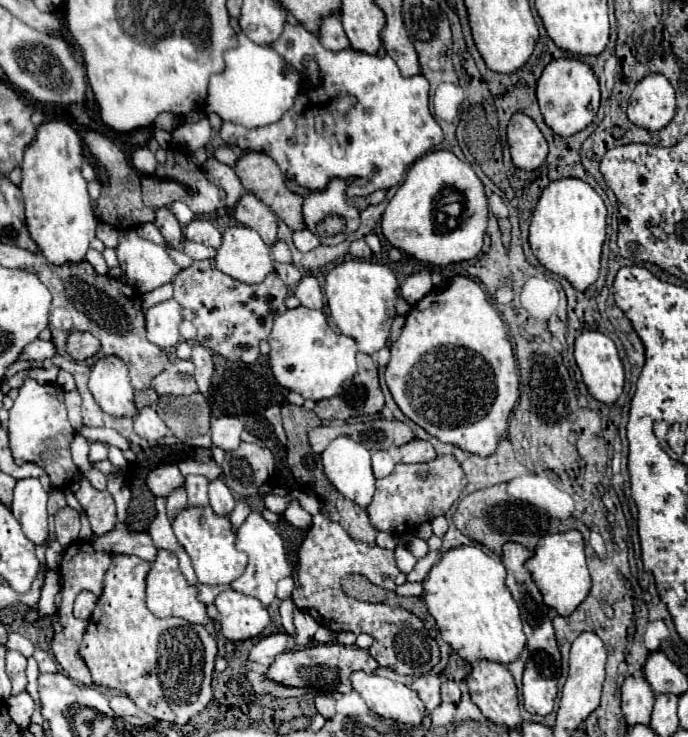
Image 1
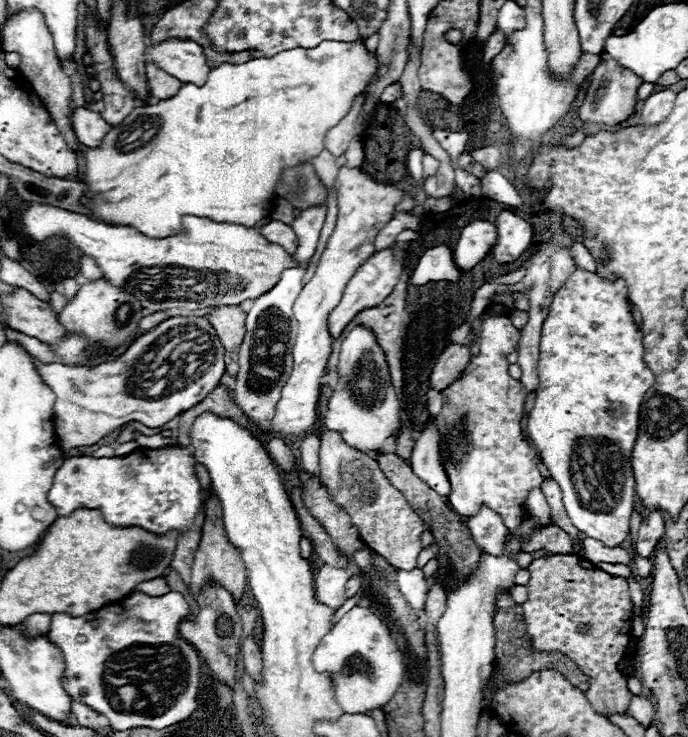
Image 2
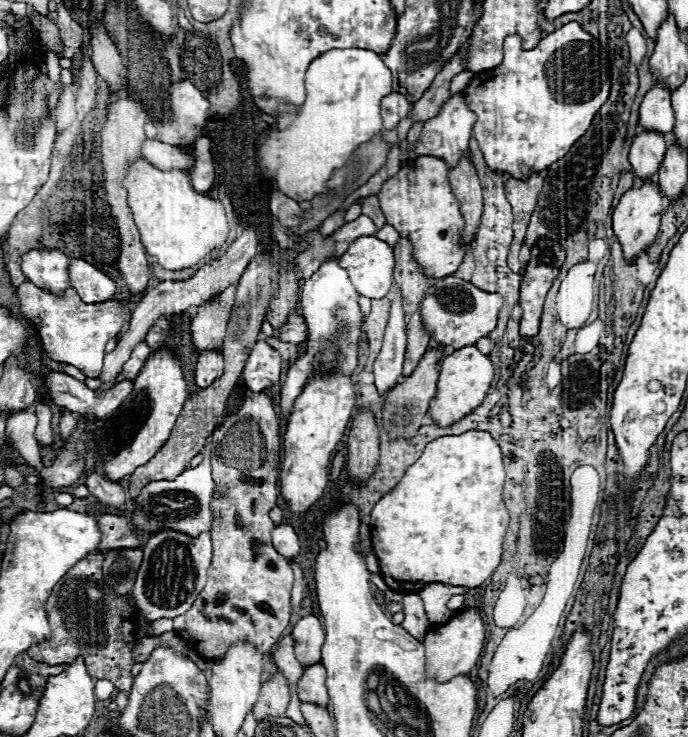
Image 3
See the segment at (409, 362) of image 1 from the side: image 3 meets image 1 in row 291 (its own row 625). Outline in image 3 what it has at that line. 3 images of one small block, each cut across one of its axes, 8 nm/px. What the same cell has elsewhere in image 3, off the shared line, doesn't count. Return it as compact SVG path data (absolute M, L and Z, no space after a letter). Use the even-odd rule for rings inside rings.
M464 610L464 612L456 614L450 622L440 624L440 626L432 624L428 634L424 636L426 658L428 658L428 676L438 682L446 682L454 676L468 674L474 668L476 660L480 658L484 638L486 638L484 622L476 610Z

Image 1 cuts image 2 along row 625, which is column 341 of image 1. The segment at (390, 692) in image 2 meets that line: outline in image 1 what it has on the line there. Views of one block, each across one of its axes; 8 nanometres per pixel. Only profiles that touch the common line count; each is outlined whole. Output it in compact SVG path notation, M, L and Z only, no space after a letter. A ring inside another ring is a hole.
M304 306L286 310L280 318L276 318L268 344L272 346L270 366L278 384L302 394L304 398L330 398L356 372L356 342L338 334L320 310L310 310Z

